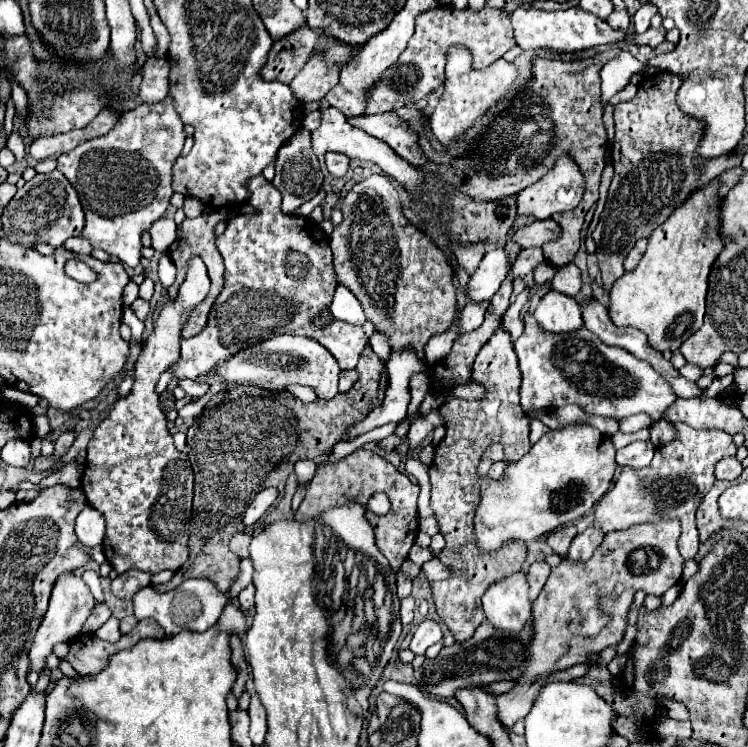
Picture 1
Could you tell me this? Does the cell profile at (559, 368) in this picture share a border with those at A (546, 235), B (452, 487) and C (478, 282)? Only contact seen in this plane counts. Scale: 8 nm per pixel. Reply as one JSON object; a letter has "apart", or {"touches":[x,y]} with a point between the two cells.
{"A":"apart","B":{"touches":[521,381]},"C":"apart"}

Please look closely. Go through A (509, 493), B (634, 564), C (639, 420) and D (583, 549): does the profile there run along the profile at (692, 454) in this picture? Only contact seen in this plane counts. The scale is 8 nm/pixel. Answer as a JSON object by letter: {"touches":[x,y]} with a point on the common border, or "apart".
{"A":{"touches":[601,497]},"B":{"touches":[655,522]},"C":"apart","D":{"touches":[598,528]}}

